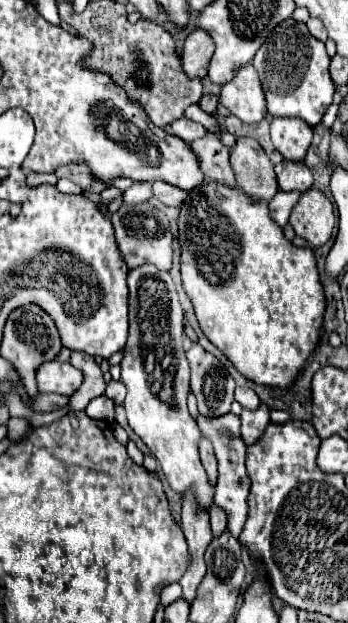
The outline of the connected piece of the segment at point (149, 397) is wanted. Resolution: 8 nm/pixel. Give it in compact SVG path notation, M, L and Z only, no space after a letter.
M145 264L129 270L129 338L123 348L121 382L127 388L123 402L129 426L147 444L159 460L171 488L183 494L191 488L203 508L213 504L213 488L199 460L199 446L203 434L195 418L187 410L189 362L183 350L183 310L177 298L175 284L167 272Z

